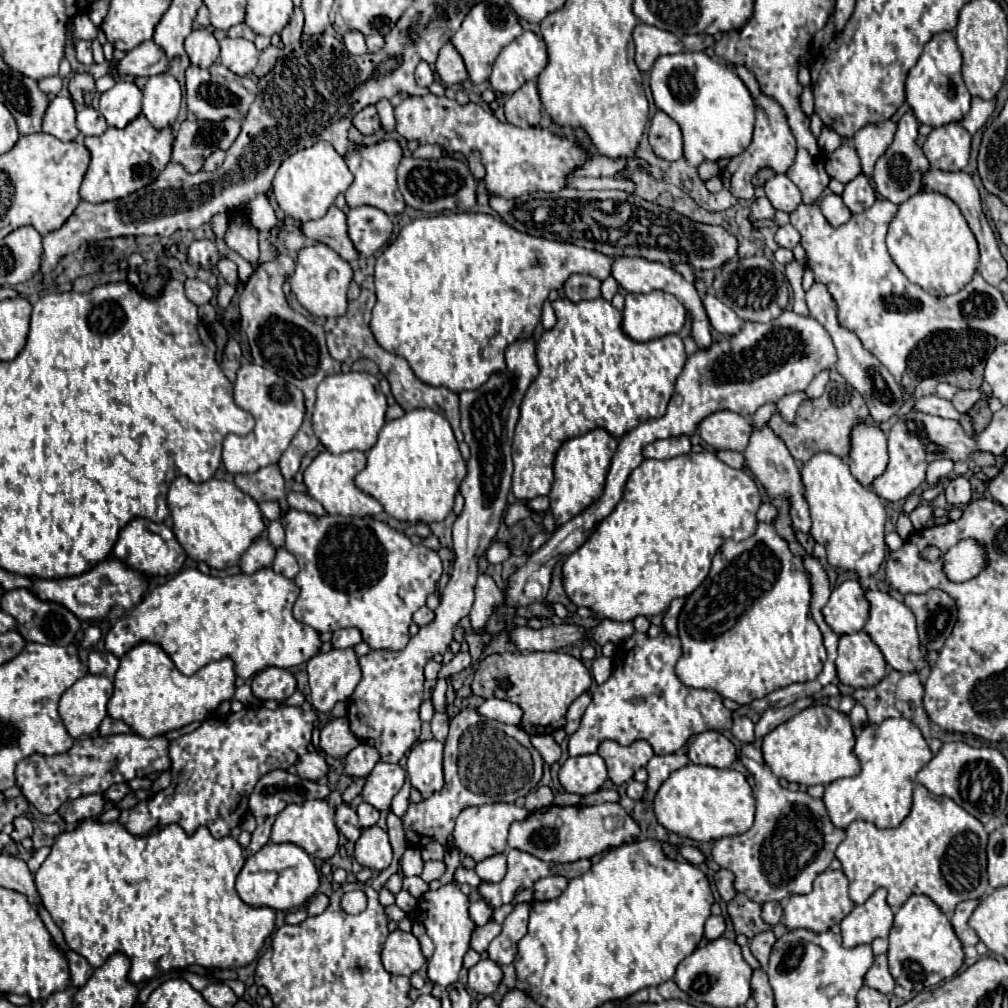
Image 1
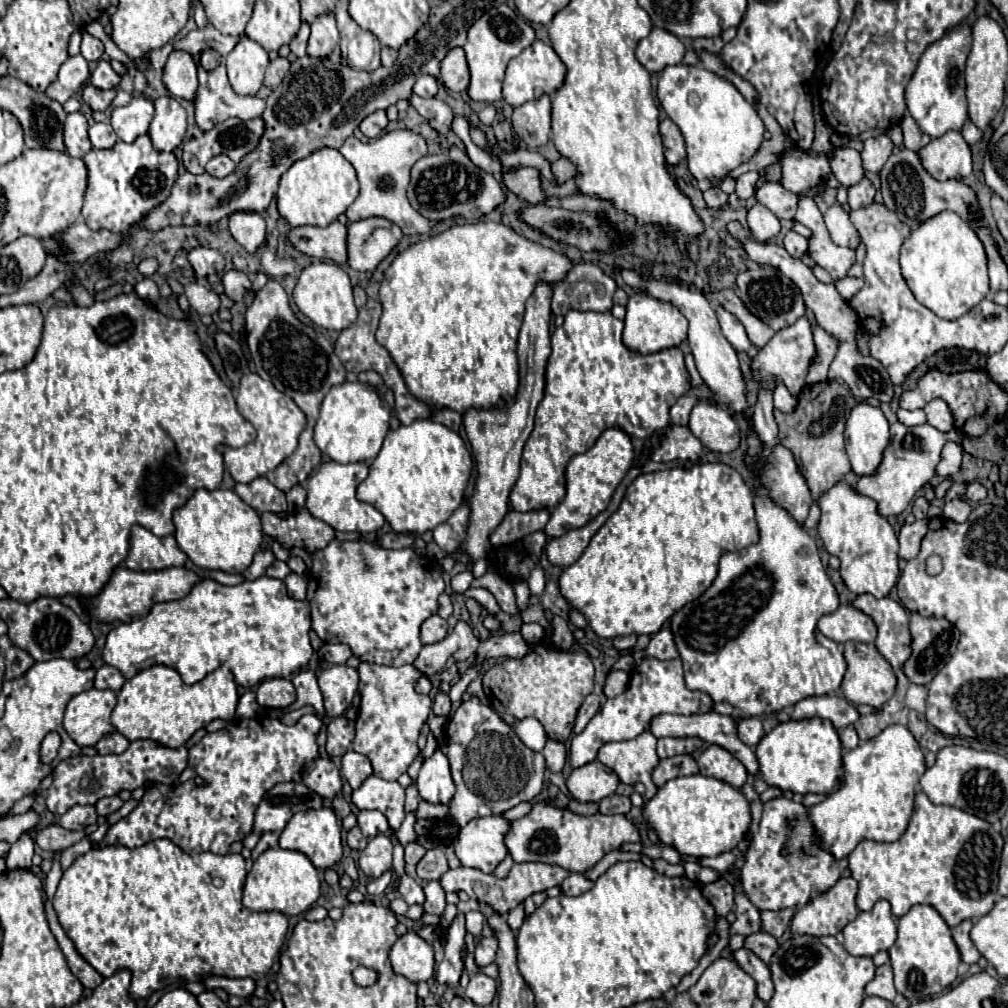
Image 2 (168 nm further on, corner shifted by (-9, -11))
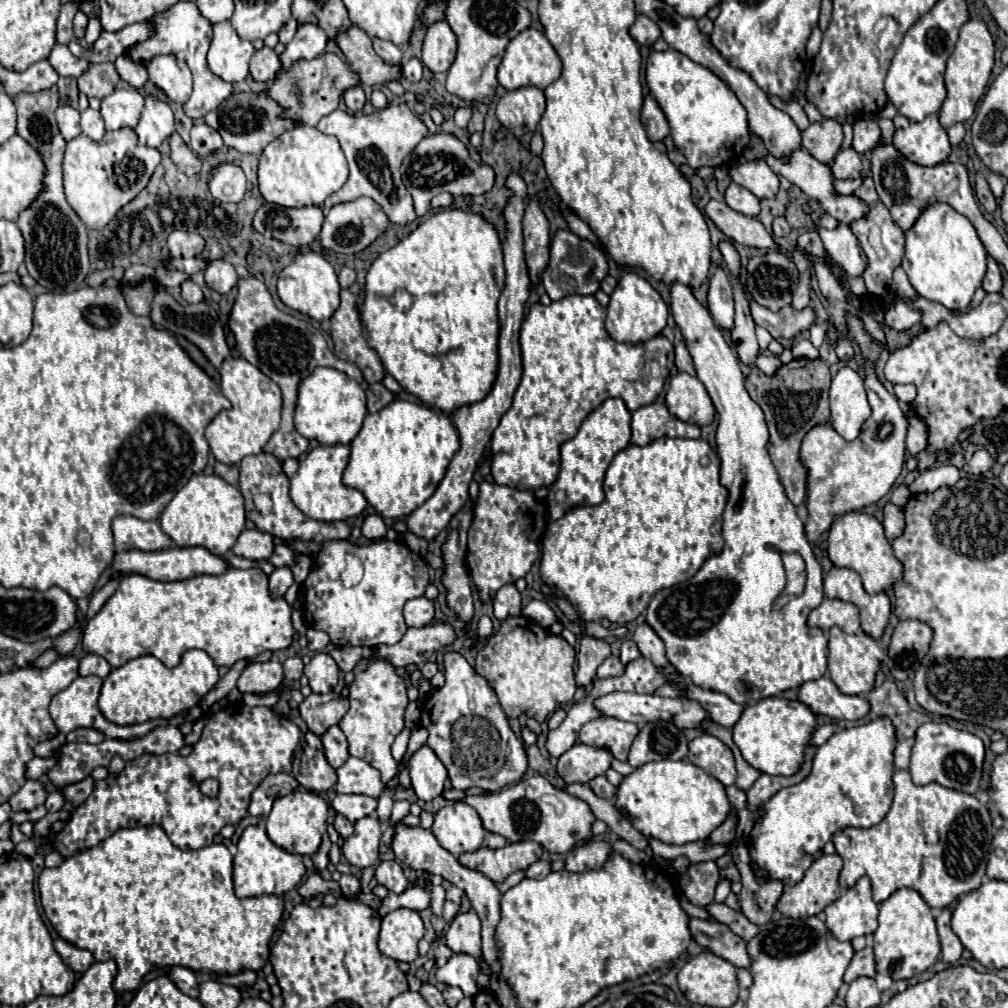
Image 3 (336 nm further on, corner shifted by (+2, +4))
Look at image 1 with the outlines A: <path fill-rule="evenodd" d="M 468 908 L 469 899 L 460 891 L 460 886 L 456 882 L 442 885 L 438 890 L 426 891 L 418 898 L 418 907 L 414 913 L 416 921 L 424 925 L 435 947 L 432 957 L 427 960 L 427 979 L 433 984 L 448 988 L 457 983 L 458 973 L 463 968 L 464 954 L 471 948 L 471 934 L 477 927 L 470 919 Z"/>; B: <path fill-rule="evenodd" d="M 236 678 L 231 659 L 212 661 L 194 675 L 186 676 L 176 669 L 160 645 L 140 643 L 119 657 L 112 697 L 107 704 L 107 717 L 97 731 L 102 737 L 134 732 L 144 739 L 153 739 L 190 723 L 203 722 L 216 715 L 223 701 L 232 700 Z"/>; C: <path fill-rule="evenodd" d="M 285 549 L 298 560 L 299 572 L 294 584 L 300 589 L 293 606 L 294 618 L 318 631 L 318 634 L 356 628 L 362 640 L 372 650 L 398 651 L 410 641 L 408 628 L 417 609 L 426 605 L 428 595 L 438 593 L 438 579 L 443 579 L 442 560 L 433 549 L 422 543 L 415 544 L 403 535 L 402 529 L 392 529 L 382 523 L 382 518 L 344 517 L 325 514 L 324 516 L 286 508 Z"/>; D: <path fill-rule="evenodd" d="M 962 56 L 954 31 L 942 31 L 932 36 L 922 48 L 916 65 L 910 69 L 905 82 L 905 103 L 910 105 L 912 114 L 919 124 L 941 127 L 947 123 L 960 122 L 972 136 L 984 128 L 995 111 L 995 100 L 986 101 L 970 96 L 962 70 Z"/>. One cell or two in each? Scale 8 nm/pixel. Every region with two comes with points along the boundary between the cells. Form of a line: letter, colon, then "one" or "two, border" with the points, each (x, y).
A: one
B: two, border (107, 716), (121, 720), (131, 731)
C: one
D: two, border (973, 97), (970, 100), (967, 112), (958, 121)

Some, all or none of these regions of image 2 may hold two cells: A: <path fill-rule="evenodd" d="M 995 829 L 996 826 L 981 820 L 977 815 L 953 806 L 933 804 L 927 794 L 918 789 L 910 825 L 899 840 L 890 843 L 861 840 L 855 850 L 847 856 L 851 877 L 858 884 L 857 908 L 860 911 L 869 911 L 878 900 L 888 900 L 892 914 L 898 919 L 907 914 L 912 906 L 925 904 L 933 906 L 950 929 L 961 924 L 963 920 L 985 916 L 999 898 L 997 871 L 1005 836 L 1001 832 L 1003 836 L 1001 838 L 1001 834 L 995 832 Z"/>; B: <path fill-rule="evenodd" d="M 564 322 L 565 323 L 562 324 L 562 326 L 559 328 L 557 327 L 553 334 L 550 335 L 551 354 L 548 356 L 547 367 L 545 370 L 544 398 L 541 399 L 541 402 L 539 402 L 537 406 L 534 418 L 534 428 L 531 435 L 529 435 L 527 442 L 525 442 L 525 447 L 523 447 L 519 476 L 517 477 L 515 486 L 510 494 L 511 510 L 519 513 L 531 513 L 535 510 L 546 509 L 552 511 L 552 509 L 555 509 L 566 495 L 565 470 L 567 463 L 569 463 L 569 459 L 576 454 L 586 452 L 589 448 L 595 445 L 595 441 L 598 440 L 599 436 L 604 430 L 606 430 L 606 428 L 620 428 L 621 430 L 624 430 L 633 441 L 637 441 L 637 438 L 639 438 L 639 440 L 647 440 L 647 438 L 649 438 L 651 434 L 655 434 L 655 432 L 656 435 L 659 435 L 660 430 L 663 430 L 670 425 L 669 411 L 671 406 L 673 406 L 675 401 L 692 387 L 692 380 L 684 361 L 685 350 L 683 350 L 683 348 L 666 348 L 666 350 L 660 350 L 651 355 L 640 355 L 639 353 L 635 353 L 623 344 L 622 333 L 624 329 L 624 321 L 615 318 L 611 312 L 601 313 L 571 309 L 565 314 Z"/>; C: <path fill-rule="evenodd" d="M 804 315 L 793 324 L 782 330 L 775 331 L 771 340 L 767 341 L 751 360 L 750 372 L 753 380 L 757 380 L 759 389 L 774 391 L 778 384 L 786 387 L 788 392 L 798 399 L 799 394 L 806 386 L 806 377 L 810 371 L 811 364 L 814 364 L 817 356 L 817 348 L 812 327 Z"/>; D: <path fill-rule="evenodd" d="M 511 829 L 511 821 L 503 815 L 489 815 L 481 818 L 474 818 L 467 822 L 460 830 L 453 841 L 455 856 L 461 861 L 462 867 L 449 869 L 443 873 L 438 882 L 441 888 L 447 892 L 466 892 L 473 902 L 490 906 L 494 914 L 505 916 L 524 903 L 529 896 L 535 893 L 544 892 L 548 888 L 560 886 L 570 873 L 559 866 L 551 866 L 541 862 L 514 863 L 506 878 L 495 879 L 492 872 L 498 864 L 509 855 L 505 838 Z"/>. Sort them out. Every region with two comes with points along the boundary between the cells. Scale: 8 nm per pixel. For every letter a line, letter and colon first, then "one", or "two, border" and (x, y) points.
A: one
B: one
C: one
D: two, border (462, 867), (474, 867), (491, 874)

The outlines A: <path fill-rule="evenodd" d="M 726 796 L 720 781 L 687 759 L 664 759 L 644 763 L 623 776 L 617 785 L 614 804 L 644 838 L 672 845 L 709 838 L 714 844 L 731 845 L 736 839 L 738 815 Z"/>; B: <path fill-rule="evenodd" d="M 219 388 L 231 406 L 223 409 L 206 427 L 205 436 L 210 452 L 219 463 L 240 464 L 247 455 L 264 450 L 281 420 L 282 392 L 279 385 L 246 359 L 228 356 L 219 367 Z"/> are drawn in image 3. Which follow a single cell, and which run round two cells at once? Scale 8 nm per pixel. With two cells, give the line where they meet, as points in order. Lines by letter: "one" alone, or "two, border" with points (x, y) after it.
A: two, border (731, 806), (725, 819), (709, 837)
B: one

